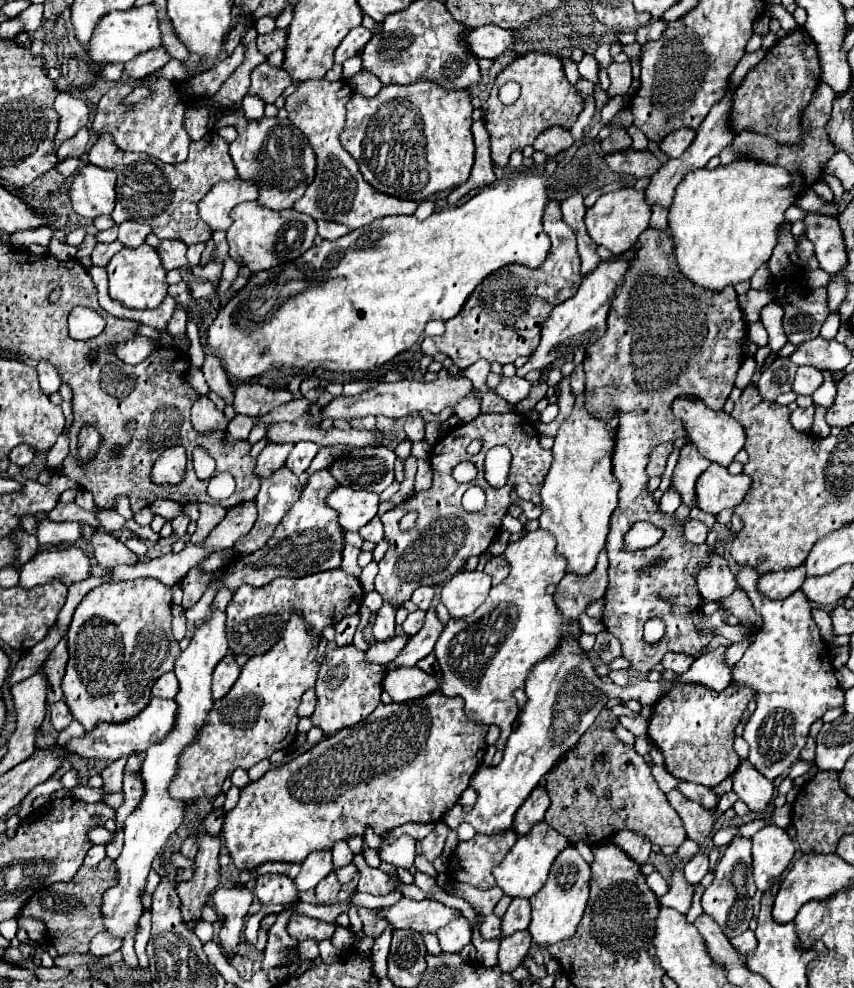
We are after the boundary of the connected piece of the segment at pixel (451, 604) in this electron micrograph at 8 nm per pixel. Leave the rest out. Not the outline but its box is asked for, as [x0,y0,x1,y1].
[442,570,490,618]

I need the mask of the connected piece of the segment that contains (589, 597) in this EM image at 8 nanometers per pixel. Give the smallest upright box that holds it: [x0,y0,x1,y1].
[554,548,608,622]

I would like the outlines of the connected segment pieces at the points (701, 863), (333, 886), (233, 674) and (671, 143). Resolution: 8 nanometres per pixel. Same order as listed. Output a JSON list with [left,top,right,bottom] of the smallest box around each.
[[684,852,710,884],[316,872,340,904],[212,654,240,700],[658,128,694,158]]

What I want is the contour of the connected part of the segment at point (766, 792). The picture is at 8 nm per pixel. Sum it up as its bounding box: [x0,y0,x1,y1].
[734,762,774,812]

